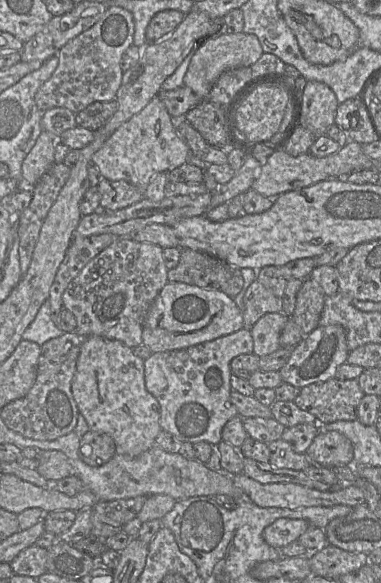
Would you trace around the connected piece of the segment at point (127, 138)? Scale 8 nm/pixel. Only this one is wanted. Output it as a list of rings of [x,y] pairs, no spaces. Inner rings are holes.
[[[155,96],[147,105],[146,107],[141,110],[139,113],[134,115],[132,118],[130,118],[127,122],[122,124],[113,134],[112,136],[105,142],[105,144],[93,155],[92,162],[99,168],[101,174],[104,178],[112,181],[117,180],[124,180],[135,187],[137,187],[142,193],[144,198],[144,192],[147,189],[147,186],[151,180],[151,178],[159,173],[159,172],[170,172],[173,169],[181,166],[187,161],[187,156],[190,153],[190,148],[187,146],[187,144],[180,138],[178,133],[176,132],[174,126],[173,126],[173,118],[168,113],[164,103],[159,99],[158,96]]]

